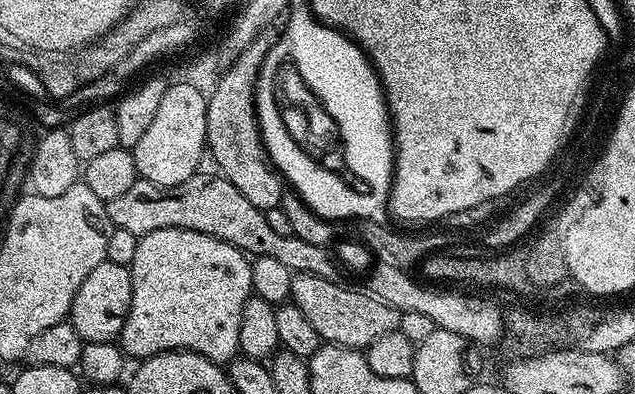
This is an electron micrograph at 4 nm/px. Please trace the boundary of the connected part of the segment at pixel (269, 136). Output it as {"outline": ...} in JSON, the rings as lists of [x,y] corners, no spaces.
{"outline":[[[285,27],[282,28],[272,51],[267,53],[267,57],[264,58],[260,77],[257,78],[256,83],[257,119],[260,121],[264,147],[271,157],[272,163],[277,168],[280,167],[281,163],[285,163],[285,167],[280,170],[282,178],[321,219],[330,221],[357,219],[356,221],[385,223],[388,220],[387,204],[391,199],[386,191],[381,191],[381,195],[377,195],[377,187],[373,187],[373,183],[367,183],[369,182],[367,179],[362,183],[366,189],[366,191],[362,191],[362,194],[357,188],[347,185],[335,172],[319,166],[314,158],[307,155],[305,149],[293,144],[291,133],[286,129],[282,119],[280,102],[275,96],[276,67],[284,60],[292,62],[297,60],[297,55],[293,55],[293,39],[289,39],[289,30]]]}

